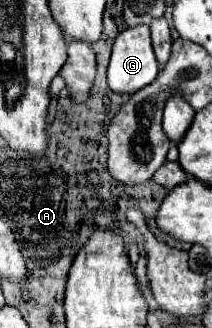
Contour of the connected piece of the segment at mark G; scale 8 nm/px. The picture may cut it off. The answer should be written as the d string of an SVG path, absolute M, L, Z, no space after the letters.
M137 25L121 31L113 43L113 53L111 53L111 63L109 63L109 87L115 93L121 95L133 95L141 87L149 85L159 73L159 63L155 59L153 47L151 47L151 35L147 25Z

